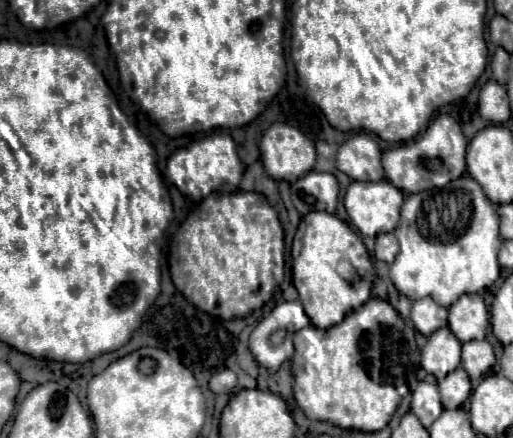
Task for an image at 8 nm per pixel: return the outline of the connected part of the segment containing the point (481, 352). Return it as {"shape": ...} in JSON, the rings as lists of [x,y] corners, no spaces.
{"shape":[[[477,340],[477,342],[465,342],[463,344],[463,356],[461,364],[467,370],[469,378],[473,382],[479,382],[483,374],[495,364],[495,354],[493,346],[487,340]]]}

